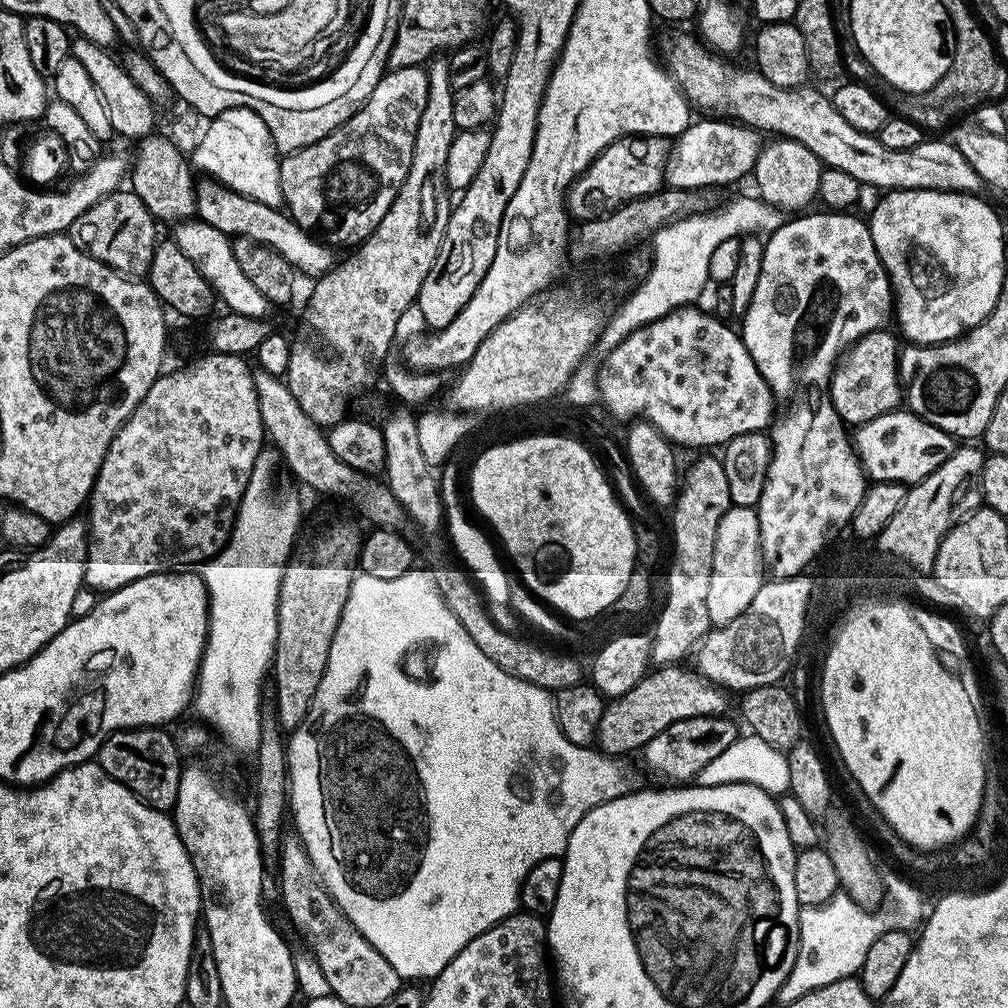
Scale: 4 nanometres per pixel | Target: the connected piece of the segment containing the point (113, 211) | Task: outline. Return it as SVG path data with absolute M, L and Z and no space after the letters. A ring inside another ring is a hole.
M117 190L90 206L86 214L79 216L72 224L70 235L74 246L90 254L90 258L129 278L140 278L152 265L158 243L156 228L158 222L150 214L150 210L142 206L142 198L138 198L130 190Z

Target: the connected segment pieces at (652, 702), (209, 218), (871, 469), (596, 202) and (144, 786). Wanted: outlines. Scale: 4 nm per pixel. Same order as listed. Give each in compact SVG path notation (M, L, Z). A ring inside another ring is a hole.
M660 666L642 677L634 690L609 699L604 705L602 722L598 724L596 744L605 756L624 758L627 752L639 753L662 730L674 722L682 722L699 716L722 716L729 710L729 693L712 683L698 671L685 666Z
M204 178L197 183L196 216L214 226L214 230L222 230L229 238L253 240L282 254L282 258L286 258L286 262L290 262L297 273L304 275L305 272L311 278L324 276L338 264L337 249L313 233L299 228L287 211L254 202L234 190L223 188L217 180Z
M893 410L859 425L854 432L854 451L860 457L865 477L872 482L898 482L905 486L924 480L946 458L954 455L958 447L957 437L938 430L930 422L907 410Z
M623 136L602 150L568 188L566 207L573 221L597 220L607 212L661 191L666 180L670 144L663 136Z
M160 726L146 728L123 728L110 734L102 742L98 762L110 778L122 782L143 804L154 810L171 813L178 798L178 782L182 771L180 752L172 736Z

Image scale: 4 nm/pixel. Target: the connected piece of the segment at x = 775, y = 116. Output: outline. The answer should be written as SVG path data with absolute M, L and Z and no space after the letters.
M680 32L677 36L670 37L664 44L664 52L662 48L662 60L668 73L684 91L684 97L688 99L689 105L696 107L697 104L698 107L705 108L708 111L705 113L708 114L723 113L725 117L749 128L755 128L764 134L772 132L768 134L802 142L802 146L810 149L821 164L829 168L846 170L846 174L858 178L861 186L868 187L869 184L872 188L880 188L879 190L905 188L906 190L938 190L939 192L967 192L969 194L981 191L982 185L974 166L970 166L970 162L966 162L966 158L962 158L962 154L956 149L955 143L951 139L925 138L922 143L910 150L886 150L886 146L882 146L882 142L873 133L854 130L854 126L850 126L850 122L846 122L846 118L842 118L842 114L838 114L831 99L827 95L823 96L818 89L808 88L809 86L798 88L774 86L774 82L766 79L759 70L753 70L751 67L749 67L750 69L735 68L728 61L731 59L725 58L719 52L712 51L699 35L687 36L686 33Z

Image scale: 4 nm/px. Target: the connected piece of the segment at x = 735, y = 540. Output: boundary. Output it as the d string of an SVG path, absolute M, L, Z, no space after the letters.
M755 507L728 508L718 522L718 538L714 538L714 562L710 570L710 590L706 594L706 610L712 624L719 626L733 622L758 594L765 575L764 561L760 558L760 531Z

